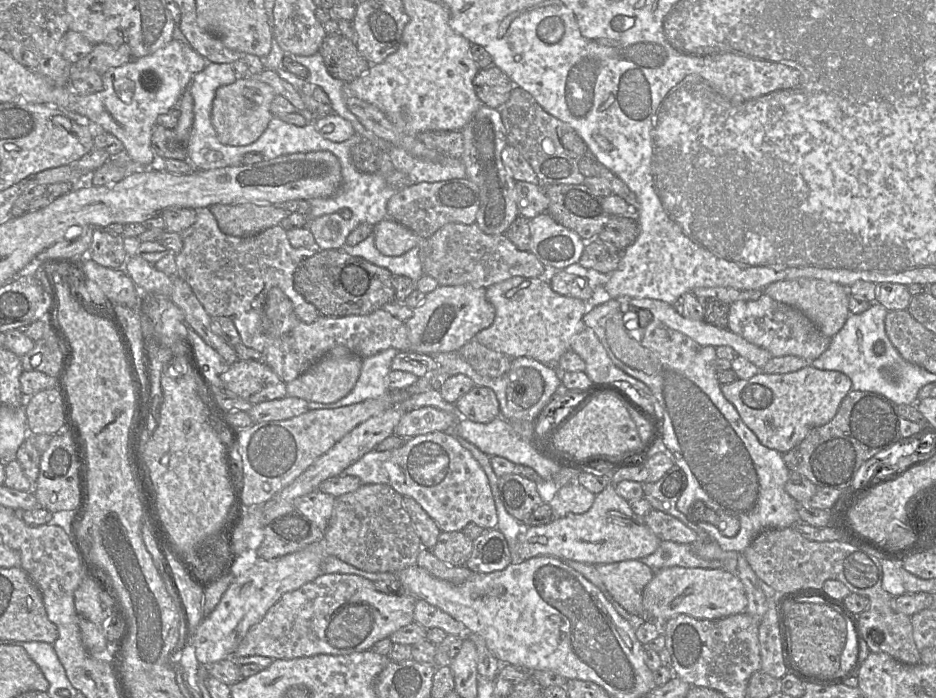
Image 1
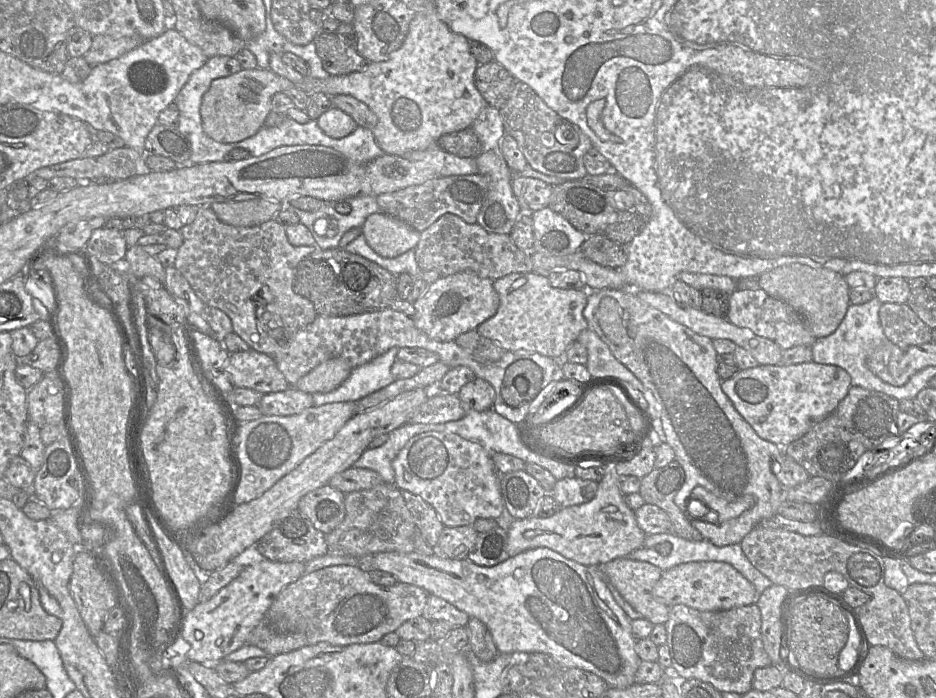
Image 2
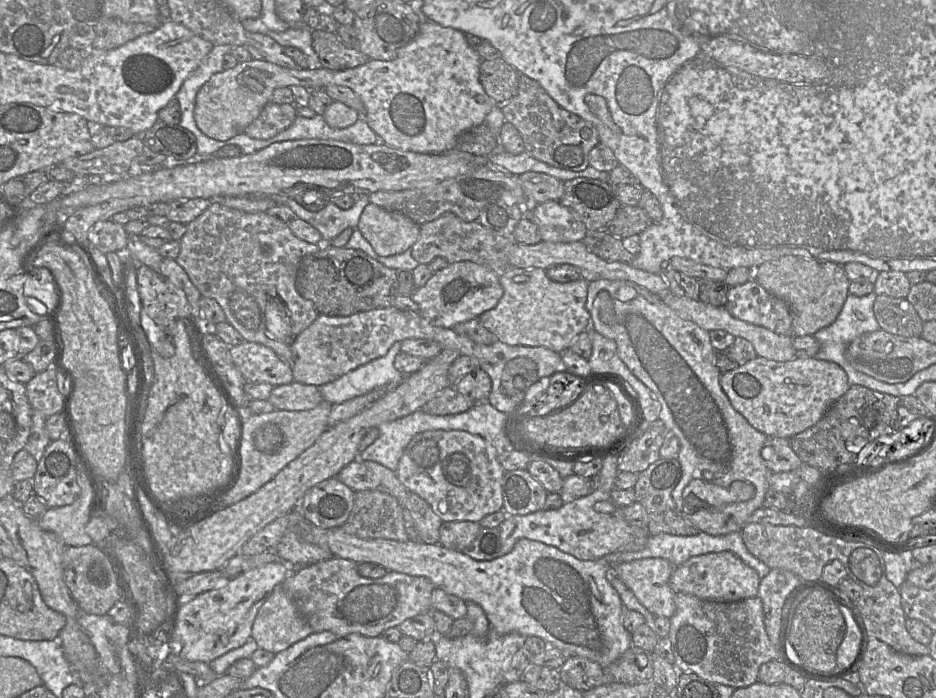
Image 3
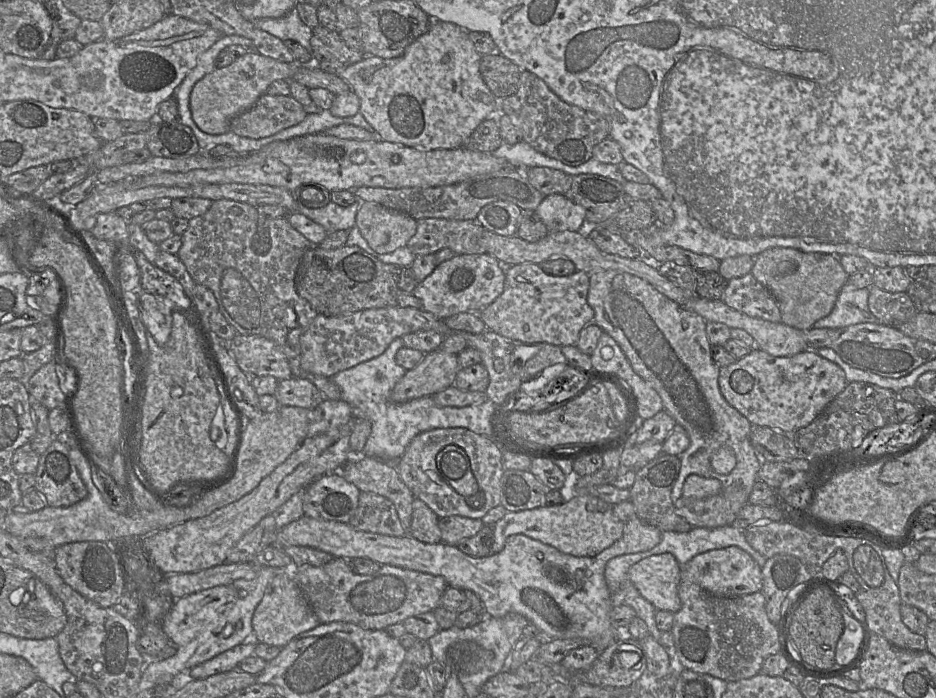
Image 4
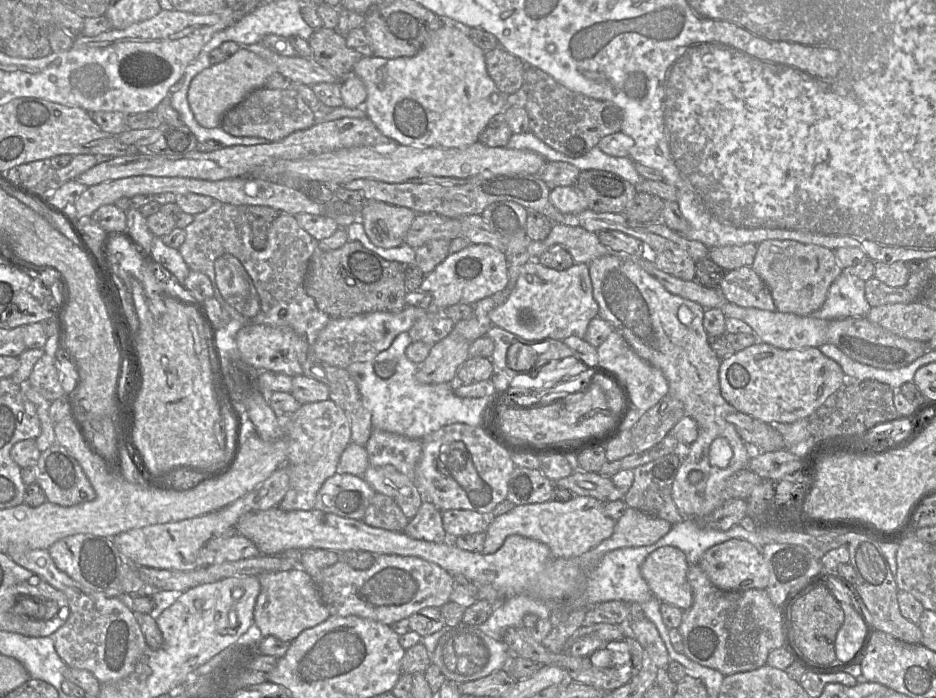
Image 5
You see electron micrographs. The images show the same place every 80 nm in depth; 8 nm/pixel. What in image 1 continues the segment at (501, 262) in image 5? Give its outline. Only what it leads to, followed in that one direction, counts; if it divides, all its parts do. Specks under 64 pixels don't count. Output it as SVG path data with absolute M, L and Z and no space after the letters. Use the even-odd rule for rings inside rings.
M470 285L438 286L426 294L421 305L406 321L410 351L421 354L458 352L476 334L490 327L495 319L495 308L486 299L486 288Z

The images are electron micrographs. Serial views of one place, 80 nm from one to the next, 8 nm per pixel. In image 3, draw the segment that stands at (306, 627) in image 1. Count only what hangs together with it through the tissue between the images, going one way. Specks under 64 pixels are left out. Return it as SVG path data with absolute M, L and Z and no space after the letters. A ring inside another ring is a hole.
M339 557L310 564L290 573L281 585L314 632L330 631L339 637L353 633L367 637L381 636L384 631L398 627L409 618L431 612L431 595L436 588L425 577L395 571L388 571L383 577L376 579L362 577L357 571L355 562Z

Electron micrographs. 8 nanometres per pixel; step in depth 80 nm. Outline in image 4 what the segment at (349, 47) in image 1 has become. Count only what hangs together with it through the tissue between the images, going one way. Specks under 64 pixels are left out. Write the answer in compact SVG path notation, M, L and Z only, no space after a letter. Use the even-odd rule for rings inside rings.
M322 26L313 29L310 42L314 64L326 72L338 74L366 56L363 51L349 48L338 31Z

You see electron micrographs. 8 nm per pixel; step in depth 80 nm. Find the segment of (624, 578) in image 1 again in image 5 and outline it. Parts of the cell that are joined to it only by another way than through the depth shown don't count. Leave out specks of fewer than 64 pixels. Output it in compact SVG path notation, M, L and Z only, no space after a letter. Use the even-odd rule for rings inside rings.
M663 546L645 559L641 565L641 574L654 597L661 603L687 610L693 604L693 593L687 580L689 567L681 549Z

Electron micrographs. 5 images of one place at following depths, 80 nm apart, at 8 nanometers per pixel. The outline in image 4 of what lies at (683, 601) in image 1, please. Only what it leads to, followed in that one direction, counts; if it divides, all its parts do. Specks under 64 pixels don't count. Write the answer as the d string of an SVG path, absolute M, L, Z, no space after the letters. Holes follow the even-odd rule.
M730 546L710 550L692 558L682 566L681 582L695 583L715 596L732 598L761 591L763 572L746 551L737 546Z

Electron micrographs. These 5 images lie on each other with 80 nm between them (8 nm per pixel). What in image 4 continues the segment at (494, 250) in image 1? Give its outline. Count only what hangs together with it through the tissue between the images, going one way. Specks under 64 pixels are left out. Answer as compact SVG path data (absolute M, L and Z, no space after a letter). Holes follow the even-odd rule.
M425 218L417 220L417 231L408 241L407 247L415 256L434 254L444 248L451 249L456 255L483 254L486 253L480 245L483 232L484 228L477 218L475 220Z

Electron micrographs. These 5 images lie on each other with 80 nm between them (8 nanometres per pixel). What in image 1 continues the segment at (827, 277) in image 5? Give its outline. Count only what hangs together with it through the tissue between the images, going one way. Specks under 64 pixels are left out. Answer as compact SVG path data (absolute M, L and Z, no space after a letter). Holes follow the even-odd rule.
M807 278L780 280L769 284L763 293L778 302L800 310L828 337L833 337L839 332L850 315L849 290L834 282Z

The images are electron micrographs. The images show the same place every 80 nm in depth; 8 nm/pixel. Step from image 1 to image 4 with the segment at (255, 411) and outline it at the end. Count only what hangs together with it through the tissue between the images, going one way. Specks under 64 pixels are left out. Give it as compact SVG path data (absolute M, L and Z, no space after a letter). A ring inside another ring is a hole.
M293 377L280 380L273 394L280 406L295 406L313 409L326 397L311 381Z

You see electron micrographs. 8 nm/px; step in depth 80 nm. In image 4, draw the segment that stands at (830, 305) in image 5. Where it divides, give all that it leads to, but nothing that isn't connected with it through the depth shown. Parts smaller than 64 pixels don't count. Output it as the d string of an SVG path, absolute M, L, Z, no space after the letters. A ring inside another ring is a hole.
M847 282L839 292L831 313L818 320L815 328L843 328L859 323L879 324L868 307L868 288L856 288Z

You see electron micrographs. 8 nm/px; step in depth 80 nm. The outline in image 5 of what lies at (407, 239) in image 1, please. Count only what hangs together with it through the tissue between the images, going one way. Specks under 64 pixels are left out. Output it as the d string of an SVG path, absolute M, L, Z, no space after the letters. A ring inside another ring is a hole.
M364 200L360 221L375 246L390 249L405 243L406 234L416 216L416 212L406 207Z

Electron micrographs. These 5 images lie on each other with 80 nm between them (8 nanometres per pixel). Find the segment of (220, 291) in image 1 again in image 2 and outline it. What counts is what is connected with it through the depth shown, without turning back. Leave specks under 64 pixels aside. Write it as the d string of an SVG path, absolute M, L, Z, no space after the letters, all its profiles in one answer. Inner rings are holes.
M211 207L201 208L195 220L179 231L183 243L178 249L174 266L205 305L222 310L230 318L233 331L251 349L275 355L299 330L316 319L317 312L313 303L294 292L293 282L300 261L320 248L291 245L285 227L276 220L252 227L225 224L218 219Z

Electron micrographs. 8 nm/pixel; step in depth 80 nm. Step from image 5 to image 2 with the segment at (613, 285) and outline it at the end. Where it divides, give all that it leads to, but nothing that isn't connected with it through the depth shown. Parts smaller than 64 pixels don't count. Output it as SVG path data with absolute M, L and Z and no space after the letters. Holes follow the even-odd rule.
M625 288L588 290L588 301L583 310L588 328L608 345L619 362L653 392L661 405L661 420L666 442L674 450L675 460L685 472L684 484L674 498L676 506L684 513L691 492L696 486L702 486L728 502L734 502L744 496L756 498L752 508L723 523L711 523L687 516L692 526L714 545L721 547L741 543L742 539L762 520L779 514L781 505L787 500L786 488L780 484L771 469L772 460L781 454L783 447L762 439L737 412L731 400L723 392L722 380L717 373L718 354L713 346L713 340L695 333L642 301L637 296L639 291L642 290Z

